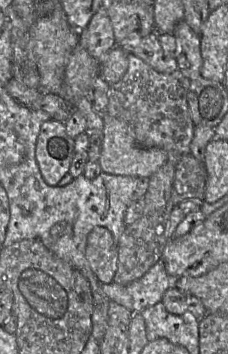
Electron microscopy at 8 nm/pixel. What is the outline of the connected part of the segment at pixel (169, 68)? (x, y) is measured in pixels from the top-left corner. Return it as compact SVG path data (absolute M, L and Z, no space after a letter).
M154 31L148 36L142 38L136 46L121 46L128 54L133 54L155 70L162 73L172 73L178 70L178 63L164 53L163 48L158 39L158 31Z

